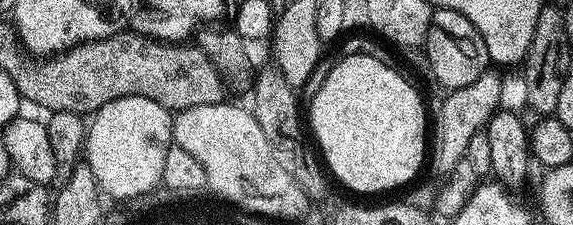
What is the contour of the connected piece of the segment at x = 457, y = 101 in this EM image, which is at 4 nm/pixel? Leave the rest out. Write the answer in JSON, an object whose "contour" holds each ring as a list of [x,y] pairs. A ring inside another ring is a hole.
{"contour":[[[488,70],[472,86],[455,88],[447,91],[442,100],[442,105],[438,108],[438,125],[432,128],[433,147],[428,152],[428,168],[434,172],[439,172],[439,177],[446,177],[460,161],[466,158],[468,142],[476,133],[483,131],[486,123],[493,118],[495,112],[499,111],[502,100],[502,80]],[[435,144],[435,148],[434,148]]]}

